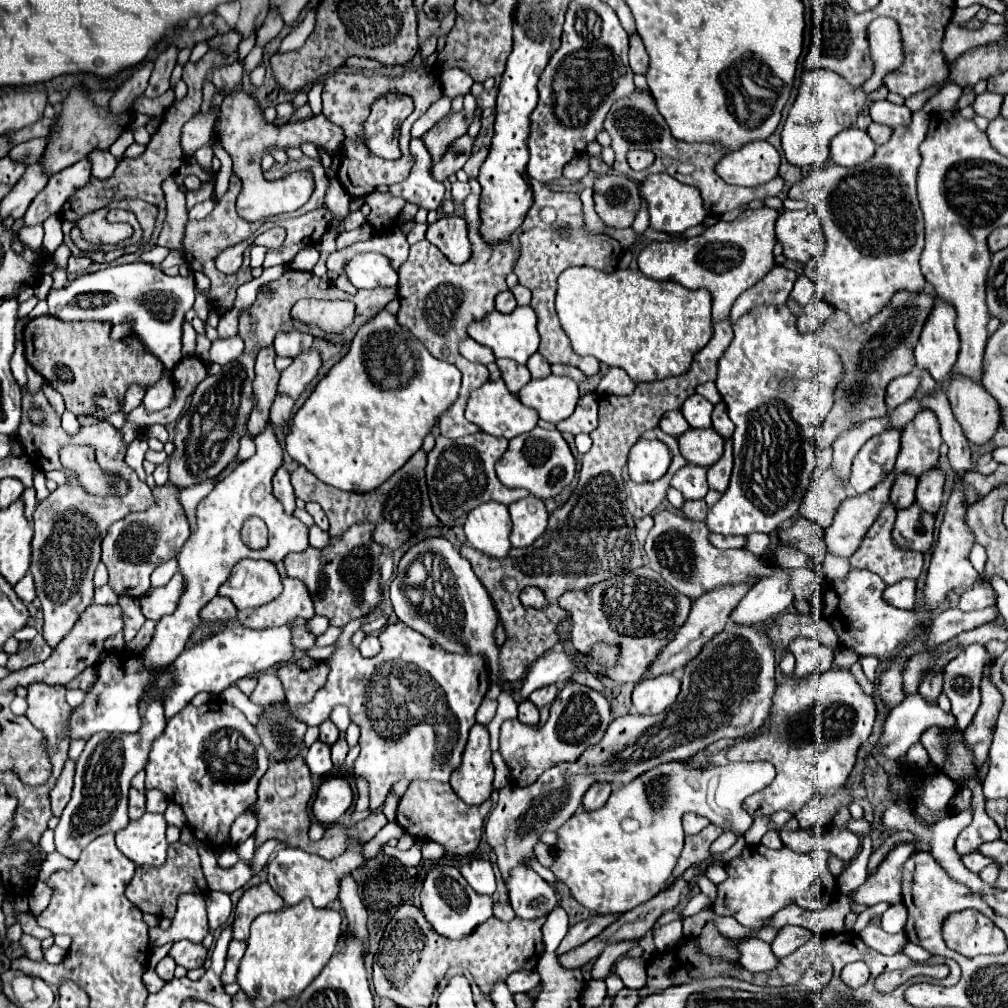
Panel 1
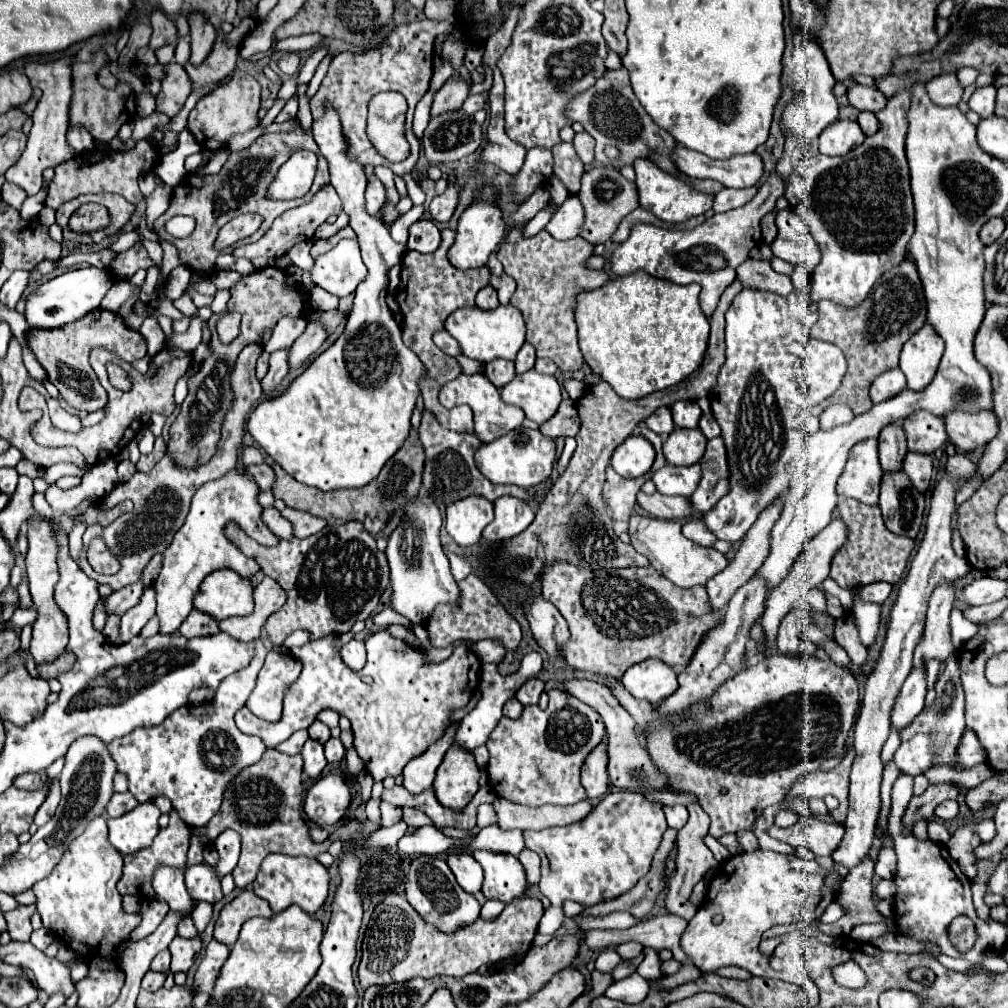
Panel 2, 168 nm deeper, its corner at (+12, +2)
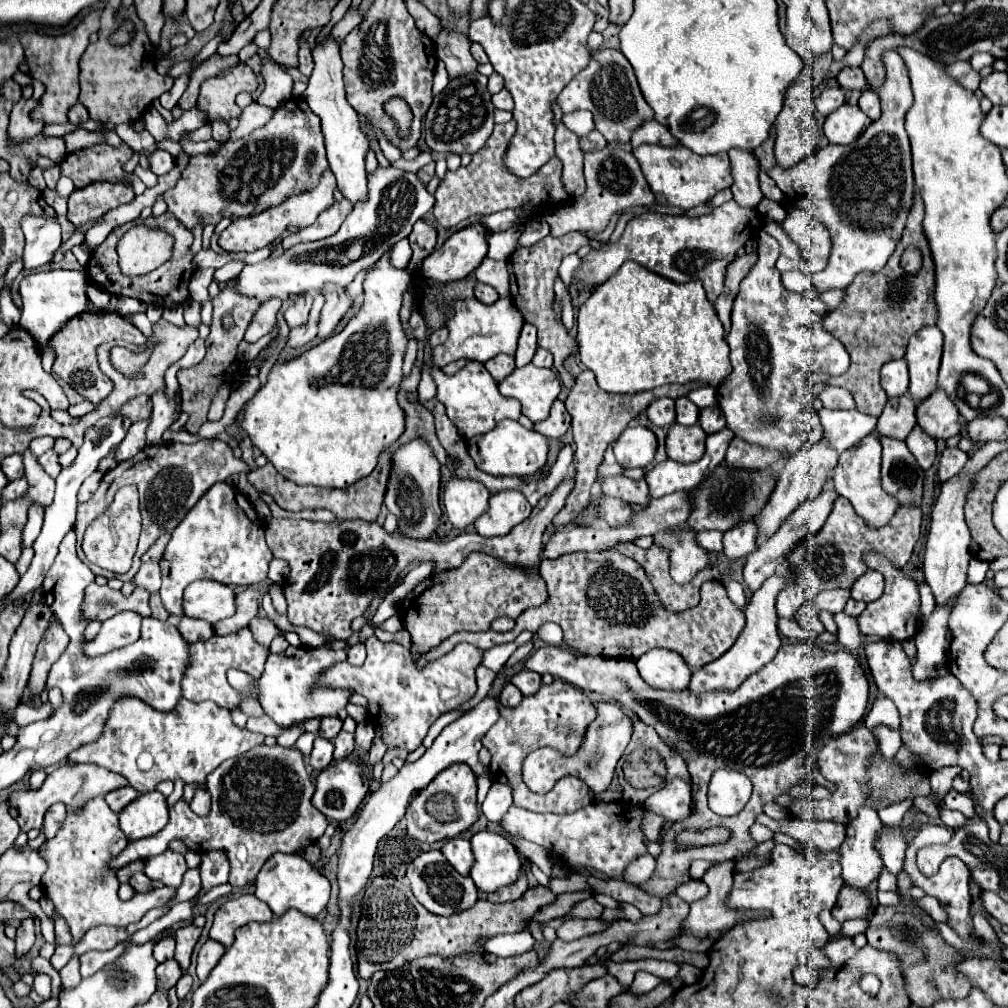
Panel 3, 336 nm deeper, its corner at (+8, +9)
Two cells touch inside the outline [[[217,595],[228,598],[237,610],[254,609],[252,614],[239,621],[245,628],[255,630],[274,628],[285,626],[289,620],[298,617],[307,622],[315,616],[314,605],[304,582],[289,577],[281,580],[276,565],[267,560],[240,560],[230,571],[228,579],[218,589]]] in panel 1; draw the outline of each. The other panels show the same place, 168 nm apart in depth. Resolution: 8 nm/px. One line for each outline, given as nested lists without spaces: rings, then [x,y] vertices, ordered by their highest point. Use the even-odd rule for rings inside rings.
[[[244,559],[232,568],[217,595],[228,598],[237,610],[256,609],[282,593],[276,565],[267,560]]]
[[[285,577],[281,582],[283,589],[280,596],[269,604],[254,609],[252,614],[239,621],[241,626],[260,630],[285,626],[289,620],[298,617],[307,622],[315,616],[314,605],[304,582],[289,577]]]

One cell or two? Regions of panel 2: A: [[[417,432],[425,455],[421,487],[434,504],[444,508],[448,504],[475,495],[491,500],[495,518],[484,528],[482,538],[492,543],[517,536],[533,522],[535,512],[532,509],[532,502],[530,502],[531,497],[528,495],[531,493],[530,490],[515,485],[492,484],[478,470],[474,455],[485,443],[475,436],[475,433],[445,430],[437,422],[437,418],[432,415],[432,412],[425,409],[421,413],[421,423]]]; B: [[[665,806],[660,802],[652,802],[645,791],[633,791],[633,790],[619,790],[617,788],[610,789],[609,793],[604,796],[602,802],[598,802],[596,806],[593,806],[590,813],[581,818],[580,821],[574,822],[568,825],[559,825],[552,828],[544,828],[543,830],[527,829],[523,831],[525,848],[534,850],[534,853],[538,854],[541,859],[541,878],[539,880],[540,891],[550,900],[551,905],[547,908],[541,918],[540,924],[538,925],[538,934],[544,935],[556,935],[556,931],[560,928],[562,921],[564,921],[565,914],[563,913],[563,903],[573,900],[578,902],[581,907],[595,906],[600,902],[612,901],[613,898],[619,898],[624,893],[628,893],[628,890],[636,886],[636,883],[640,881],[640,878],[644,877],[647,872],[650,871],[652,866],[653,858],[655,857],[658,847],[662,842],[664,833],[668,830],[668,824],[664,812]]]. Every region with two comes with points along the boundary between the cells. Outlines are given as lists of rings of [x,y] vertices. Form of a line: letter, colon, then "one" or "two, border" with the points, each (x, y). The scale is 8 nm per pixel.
A: two, border (529, 501), (505, 494), (497, 497), (492, 502)
B: one

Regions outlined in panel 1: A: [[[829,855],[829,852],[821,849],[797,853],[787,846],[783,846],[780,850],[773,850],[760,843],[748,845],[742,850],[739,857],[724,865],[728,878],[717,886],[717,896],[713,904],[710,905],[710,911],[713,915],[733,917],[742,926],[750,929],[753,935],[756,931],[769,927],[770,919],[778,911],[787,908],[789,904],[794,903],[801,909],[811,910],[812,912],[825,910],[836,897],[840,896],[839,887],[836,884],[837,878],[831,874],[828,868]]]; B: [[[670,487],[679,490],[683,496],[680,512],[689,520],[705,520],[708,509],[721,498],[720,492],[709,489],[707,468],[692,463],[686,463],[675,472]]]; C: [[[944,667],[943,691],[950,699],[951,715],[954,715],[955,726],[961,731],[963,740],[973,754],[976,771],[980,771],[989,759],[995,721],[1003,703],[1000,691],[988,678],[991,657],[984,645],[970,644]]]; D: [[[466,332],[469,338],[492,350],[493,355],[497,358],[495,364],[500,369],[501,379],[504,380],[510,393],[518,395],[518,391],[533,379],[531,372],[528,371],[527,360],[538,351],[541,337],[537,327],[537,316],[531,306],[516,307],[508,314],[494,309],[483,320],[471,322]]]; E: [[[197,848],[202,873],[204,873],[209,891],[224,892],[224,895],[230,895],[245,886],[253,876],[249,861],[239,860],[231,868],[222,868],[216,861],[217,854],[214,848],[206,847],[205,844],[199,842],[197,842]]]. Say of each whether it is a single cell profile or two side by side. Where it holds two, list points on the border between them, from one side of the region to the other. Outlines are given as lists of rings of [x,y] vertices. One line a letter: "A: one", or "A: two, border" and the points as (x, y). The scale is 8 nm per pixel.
A: one
B: two, border (709, 489), (698, 499), (684, 499)
C: two, border (990, 660), (983, 666), (979, 686), (979, 705), (962, 733)
D: two, border (497, 359), (510, 358), (526, 365)
E: one

